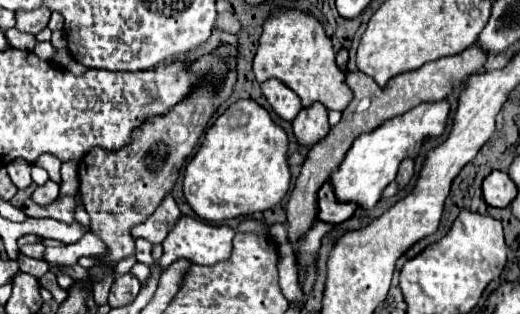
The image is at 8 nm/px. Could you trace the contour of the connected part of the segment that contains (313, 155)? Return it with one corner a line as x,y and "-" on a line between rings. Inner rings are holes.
470,45
470,49
452,55
452,57
442,57
438,61
426,63
424,67
420,67
418,71
408,71
402,75
392,77
386,87
380,87
372,77
356,71
350,75
350,71
346,73
346,83
354,93
354,99
348,103
348,107
342,111
342,119
338,125
334,125
328,135
324,139
320,139
310,153
306,155
304,167
296,179
292,197
286,205
286,213
288,213
288,237
292,241
292,245
298,241
300,235
304,235
316,221
316,191
318,187
322,187
324,181
328,181
330,173
342,163
346,151
350,149
352,141
366,131
374,131
376,127
380,127
384,121
398,117
410,109
414,109
420,103
428,103
428,101
442,101
450,91
452,91
452,81
464,81
468,75
476,73
482,69
486,61
486,53
482,53
482,49
478,49
478,45

